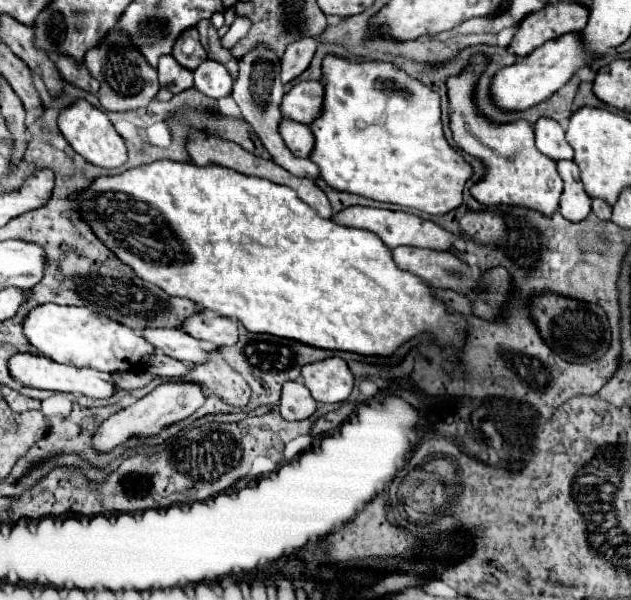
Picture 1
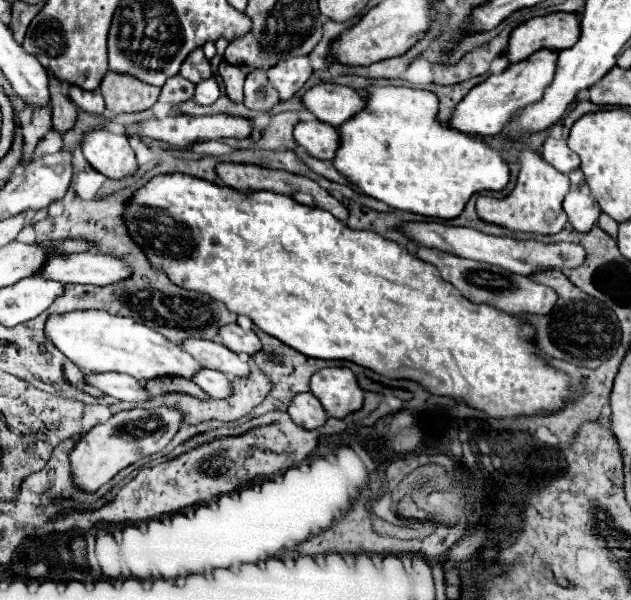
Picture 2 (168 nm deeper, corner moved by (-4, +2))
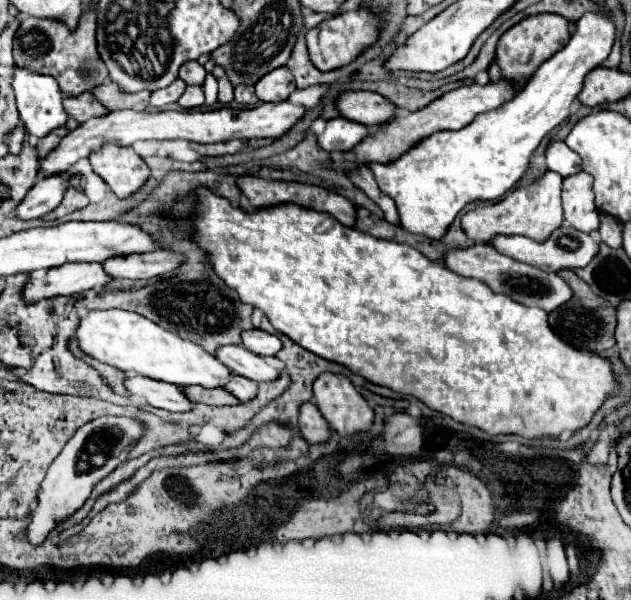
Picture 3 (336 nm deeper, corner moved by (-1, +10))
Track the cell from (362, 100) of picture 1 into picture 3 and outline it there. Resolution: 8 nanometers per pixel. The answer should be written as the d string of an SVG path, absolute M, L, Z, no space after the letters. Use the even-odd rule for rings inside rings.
M587 11L575 23L569 43L547 59L509 103L479 115L459 131L437 131L417 141L417 147L407 149L397 161L369 163L379 189L395 201L401 225L411 233L441 239L469 201L493 201L513 189L541 139L569 117L569 107L579 95L585 75L609 57L613 41L613 15Z

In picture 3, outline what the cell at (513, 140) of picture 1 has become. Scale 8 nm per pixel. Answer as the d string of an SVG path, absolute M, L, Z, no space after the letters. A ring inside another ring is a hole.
M547 171L537 181L517 187L509 195L505 195L501 201L485 207L477 207L473 211L467 211L461 219L465 233L473 241L489 243L493 235L505 233L505 235L525 235L535 241L545 241L557 227L563 223L563 205L561 205L561 181L563 177L559 173Z

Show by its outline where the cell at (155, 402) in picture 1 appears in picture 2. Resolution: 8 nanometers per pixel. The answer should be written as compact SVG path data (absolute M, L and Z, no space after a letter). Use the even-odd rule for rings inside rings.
M136 407L112 415L106 423L100 423L92 427L88 433L84 433L80 437L82 441L78 441L78 445L70 453L72 483L84 493L96 493L104 483L108 483L112 477L116 477L116 473L120 473L128 465L136 463L142 457L162 451L176 435L178 425L180 425L180 415L168 407L156 411L146 411L142 407Z

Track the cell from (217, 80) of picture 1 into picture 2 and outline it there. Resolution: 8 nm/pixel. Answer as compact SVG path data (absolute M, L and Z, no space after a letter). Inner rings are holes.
M208 79L208 81L202 81L200 85L196 85L194 103L212 105L218 97L220 97L220 89L218 89L218 83L214 79Z

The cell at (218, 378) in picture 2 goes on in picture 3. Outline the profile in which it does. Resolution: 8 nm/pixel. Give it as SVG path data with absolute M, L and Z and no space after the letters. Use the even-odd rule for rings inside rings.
M233 375L233 377L229 377L229 385L225 385L225 391L233 393L239 401L249 401L257 393L257 383L249 381L241 375Z

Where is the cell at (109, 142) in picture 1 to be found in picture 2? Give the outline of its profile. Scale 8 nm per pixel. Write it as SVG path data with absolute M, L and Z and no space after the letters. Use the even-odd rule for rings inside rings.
M100 127L84 135L82 153L98 173L114 181L120 181L138 171L138 161L128 139Z

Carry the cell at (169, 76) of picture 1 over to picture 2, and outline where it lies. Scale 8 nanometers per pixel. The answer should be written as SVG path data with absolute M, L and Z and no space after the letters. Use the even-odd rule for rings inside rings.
M176 75L176 77L168 79L166 85L162 87L160 101L168 103L168 105L178 105L178 103L192 99L192 93L194 93L194 85L190 81L184 81L184 77Z

